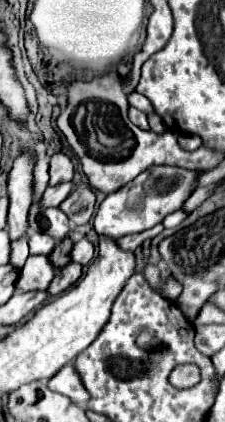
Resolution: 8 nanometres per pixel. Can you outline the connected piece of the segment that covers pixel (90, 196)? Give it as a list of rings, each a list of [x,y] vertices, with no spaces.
[[[87,186],[73,188],[69,198],[65,198],[59,208],[69,216],[71,222],[75,224],[87,224],[93,218],[95,212],[95,194]]]

